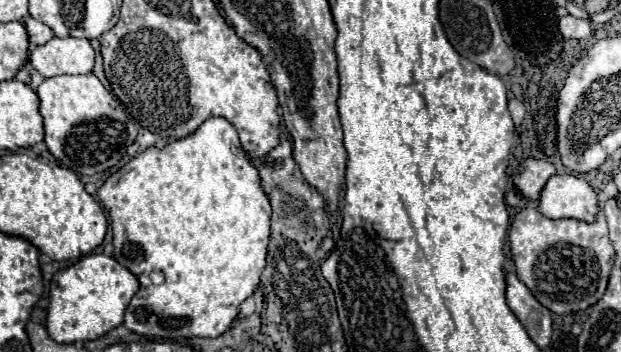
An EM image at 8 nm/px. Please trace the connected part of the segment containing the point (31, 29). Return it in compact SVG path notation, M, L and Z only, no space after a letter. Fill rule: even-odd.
M24 17L24 25L26 25L30 41L34 45L44 45L44 43L48 43L54 37L54 33L52 33L50 27L46 27L44 23L40 23L40 21L32 19L32 17Z

